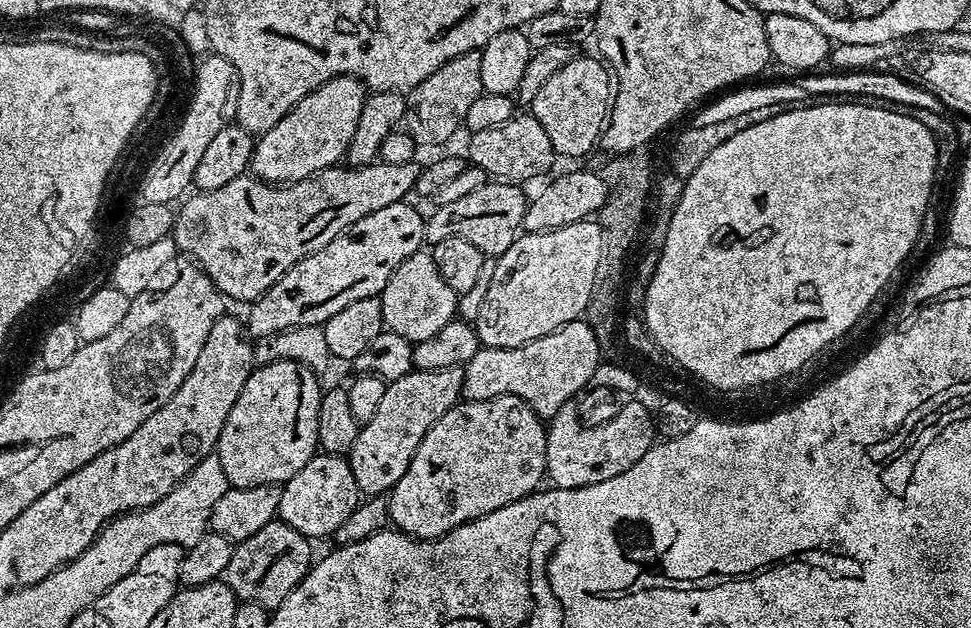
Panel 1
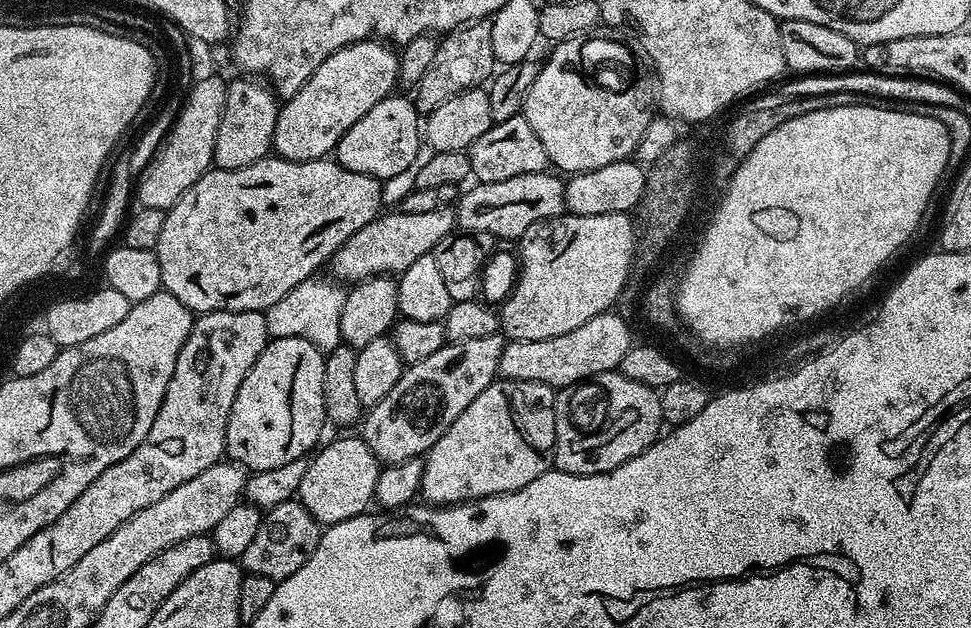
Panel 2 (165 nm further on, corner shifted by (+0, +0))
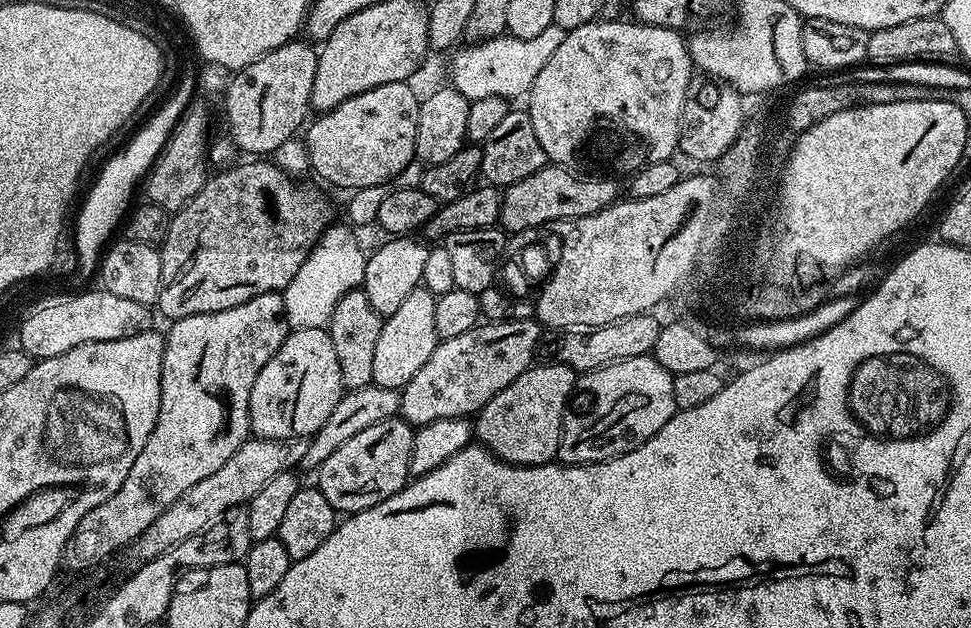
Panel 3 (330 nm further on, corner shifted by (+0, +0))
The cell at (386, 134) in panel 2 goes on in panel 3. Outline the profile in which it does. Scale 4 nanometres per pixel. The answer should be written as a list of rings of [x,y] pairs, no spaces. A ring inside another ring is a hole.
[[[407,82],[374,86],[374,90],[366,90],[362,94],[354,94],[354,98],[346,98],[346,102],[334,106],[334,110],[317,115],[317,120],[313,119],[303,133],[302,139],[308,147],[311,171],[316,171],[326,183],[333,184],[336,188],[348,188],[347,190],[395,181],[400,172],[416,160],[419,109],[420,102],[416,100]]]

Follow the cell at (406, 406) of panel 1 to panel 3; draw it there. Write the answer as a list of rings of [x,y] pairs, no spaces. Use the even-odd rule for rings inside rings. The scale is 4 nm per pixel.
[[[535,319],[497,320],[481,322],[475,328],[458,334],[458,338],[440,340],[430,362],[410,378],[410,382],[400,392],[399,415],[413,426],[434,422],[438,418],[471,417],[494,398],[518,374],[533,367],[532,355],[540,340],[542,328]]]

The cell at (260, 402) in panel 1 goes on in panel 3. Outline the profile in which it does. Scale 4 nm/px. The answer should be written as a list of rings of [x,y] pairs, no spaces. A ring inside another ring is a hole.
[[[293,328],[274,358],[254,378],[248,411],[251,435],[261,440],[311,438],[334,414],[334,406],[338,406],[345,391],[330,334],[322,328]]]

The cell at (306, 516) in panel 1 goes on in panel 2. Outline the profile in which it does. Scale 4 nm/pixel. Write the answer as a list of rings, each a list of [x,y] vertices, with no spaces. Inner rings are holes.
[[[352,434],[341,435],[344,436],[341,440],[332,440],[328,445],[325,443],[308,460],[306,475],[302,477],[298,499],[321,526],[346,522],[355,516],[365,515],[369,511],[368,503],[371,505],[376,498],[382,465],[363,438],[348,435]]]

